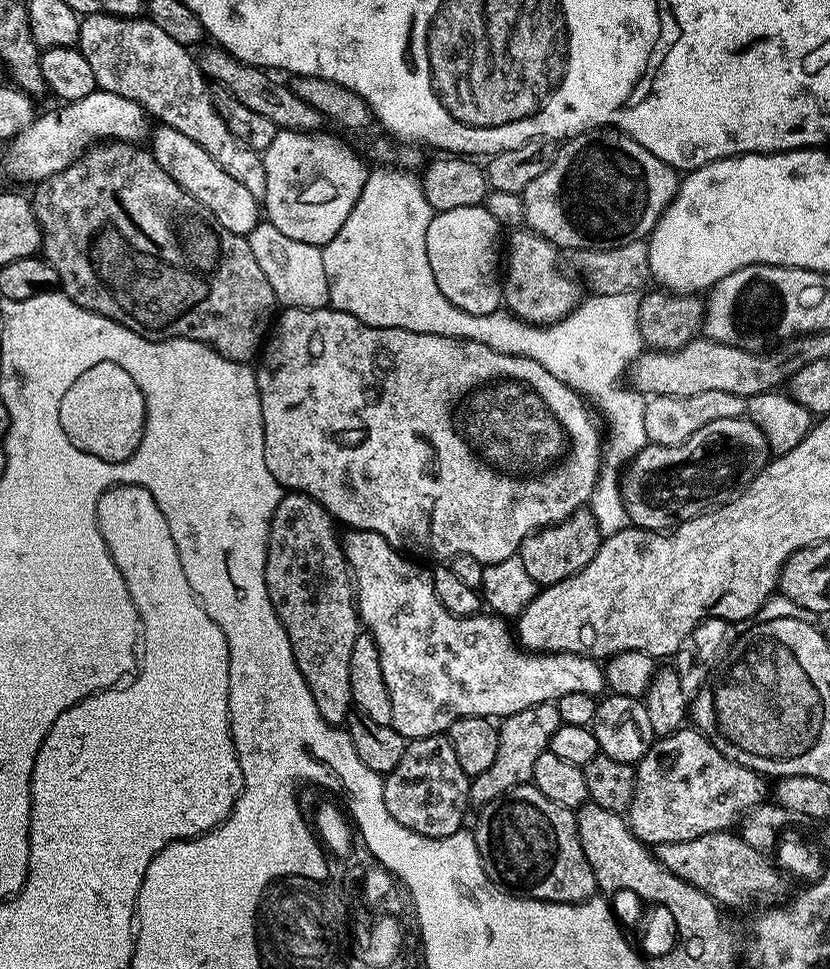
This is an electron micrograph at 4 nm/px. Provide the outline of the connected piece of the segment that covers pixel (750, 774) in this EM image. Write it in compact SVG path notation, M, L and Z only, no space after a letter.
M692 726L659 737L635 765L635 771L636 789L626 819L632 833L649 846L735 829L750 809L766 800L765 777L726 758Z

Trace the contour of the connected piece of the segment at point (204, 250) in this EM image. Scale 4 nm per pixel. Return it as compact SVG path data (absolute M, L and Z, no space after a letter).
M97 142L74 163L66 166L66 170L35 185L36 196L31 197L31 202L40 223L42 255L50 262L50 266L54 266L54 270L58 270L59 291L71 298L80 308L90 310L94 314L102 314L134 330L147 340L193 340L214 349L227 360L252 362L255 356L257 359L261 355L262 345L274 323L274 313L277 311L276 292L272 289L273 277L256 256L256 249L248 236L239 236L226 230L226 226L222 226L205 210L202 202L198 202L190 193L182 190L182 186L178 186L178 182L174 182L174 178L170 178L170 174L166 174L162 166L158 166L147 147L140 147L144 146L137 146L132 142Z

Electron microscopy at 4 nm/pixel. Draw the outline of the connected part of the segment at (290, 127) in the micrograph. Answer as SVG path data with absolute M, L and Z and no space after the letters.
M219 46L211 47L204 53L199 53L198 56L201 74L206 79L219 87L227 88L244 106L249 106L250 110L255 110L258 114L270 118L270 122L274 122L277 129L290 132L312 132L319 131L323 127L323 116L318 113L318 110L298 98L289 85L285 83L282 85L270 78L271 75L265 69L234 59L229 52L225 52Z

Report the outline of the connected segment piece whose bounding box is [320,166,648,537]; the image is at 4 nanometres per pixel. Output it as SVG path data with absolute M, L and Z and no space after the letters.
M395 166L384 167L388 168L373 167L369 171L364 193L358 198L354 210L350 210L346 222L342 222L342 230L338 230L338 234L334 234L334 238L330 238L330 242L323 245L320 257L326 270L328 304L337 312L350 314L375 328L397 328L422 334L453 336L459 340L473 340L482 346L490 346L490 350L498 350L498 354L530 358L538 362L538 366L550 370L550 374L554 374L558 382L566 382L566 386L591 401L598 412L600 407L609 432L606 432L606 439L602 444L600 477L596 489L592 491L590 511L598 522L601 537L613 536L629 527L630 521L620 489L622 469L648 444L646 426L642 419L645 413L645 397L635 388L622 383L628 367L646 348L638 326L641 293L589 295L589 300L588 297L581 299L578 307L569 316L553 324L528 324L507 310L497 310L485 316L466 314L466 310L458 310L458 306L454 306L450 298L446 298L446 294L438 290L438 282L434 282L434 270L430 270L430 258L426 258L426 230L434 213L430 202L426 202L424 191L420 189L420 176Z

